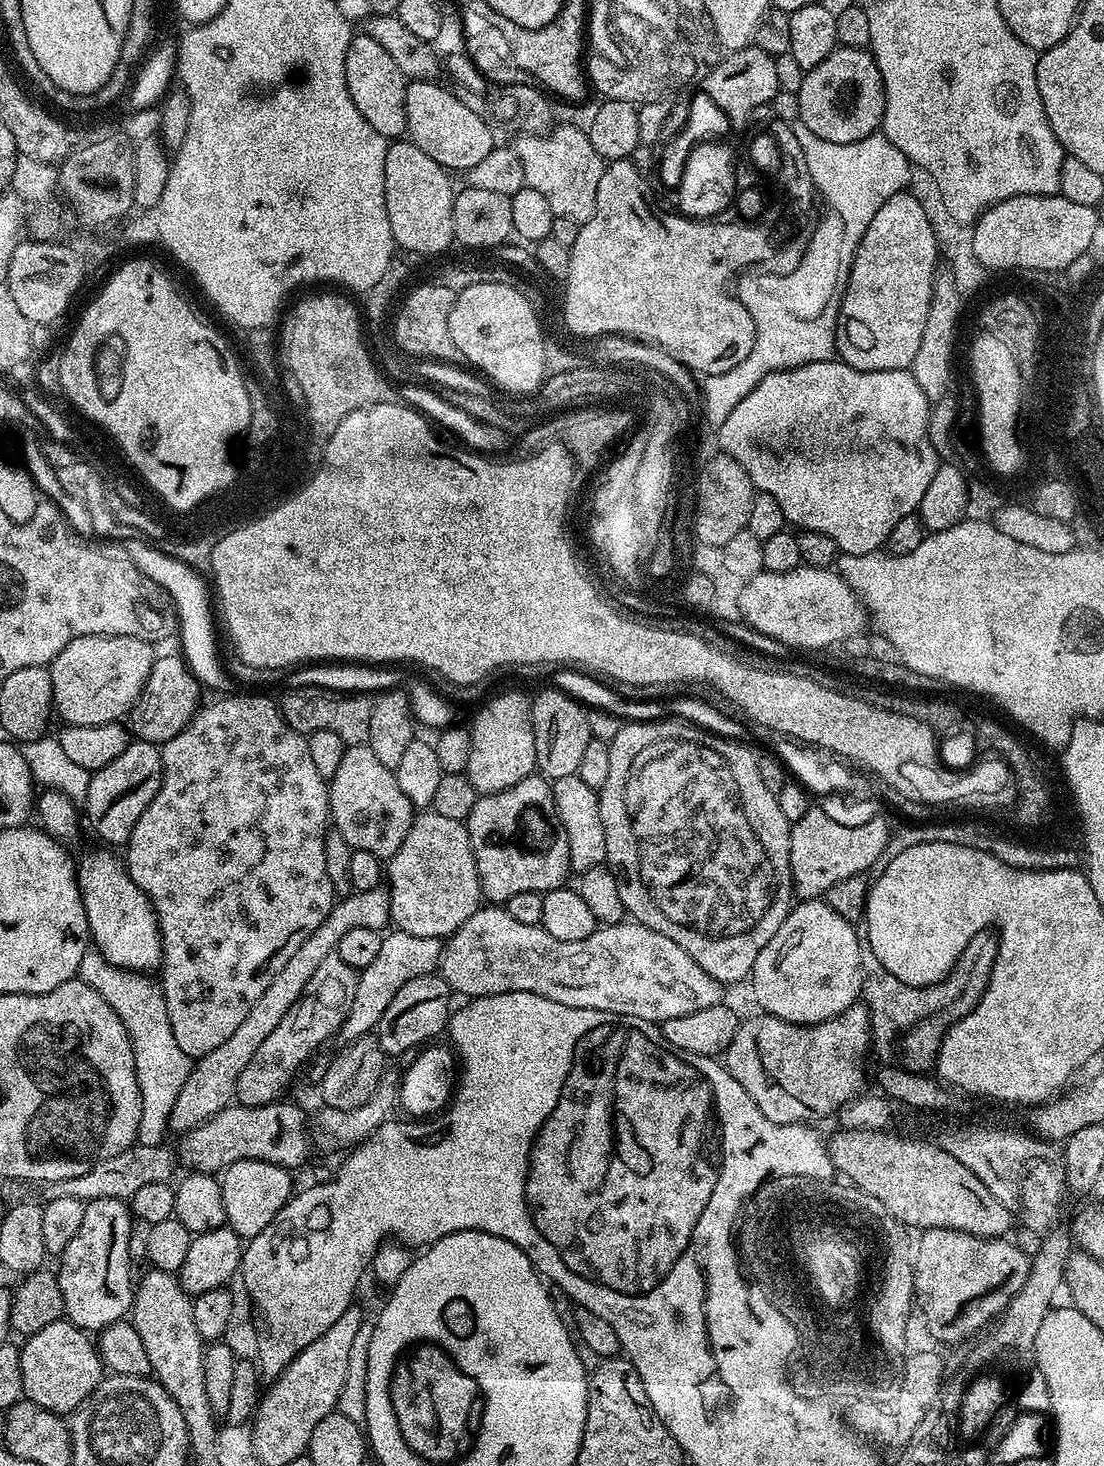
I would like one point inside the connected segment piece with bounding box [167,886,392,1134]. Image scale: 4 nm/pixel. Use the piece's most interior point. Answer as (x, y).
(210, 1087)

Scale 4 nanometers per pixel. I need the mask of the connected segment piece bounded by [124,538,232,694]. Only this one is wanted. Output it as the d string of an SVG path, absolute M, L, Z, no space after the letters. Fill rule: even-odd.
M137 538L138 540L130 540L126 544L124 554L130 559L151 581L158 582L170 594L172 605L176 608L176 619L178 621L178 637L180 636L180 648L184 660L188 664L188 668L194 674L194 678L199 682L201 689L208 690L213 688L216 694L224 694L229 691L228 688L232 684L232 680L228 677L228 672L224 669L224 664L220 661L220 652L216 649L216 632L212 629L212 612L214 616L214 608L208 605L208 592L210 596L210 588L204 585L205 577L196 569L186 564L183 560L177 560L173 556L168 556L161 551L159 547Z

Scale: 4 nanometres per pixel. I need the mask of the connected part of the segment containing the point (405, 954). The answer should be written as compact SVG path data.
M399 930L389 931L381 939L378 954L370 966L359 969L354 990L354 1002L350 1006L350 1014L342 1022L338 1033L341 1041L357 1040L369 1035L379 1025L386 1006L410 982L410 978L426 976L437 971L442 955L442 940L439 936L424 938L418 934L406 934Z

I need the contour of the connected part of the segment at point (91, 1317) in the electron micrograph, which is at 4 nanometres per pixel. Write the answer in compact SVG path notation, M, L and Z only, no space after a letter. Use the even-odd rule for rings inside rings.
M98 1198L85 1203L82 1226L78 1226L78 1234L74 1234L70 1246L58 1257L64 1316L76 1327L103 1330L131 1313L134 1295L132 1224L131 1207L123 1200Z

